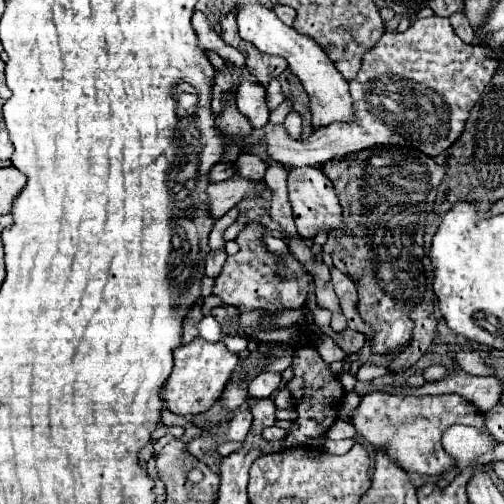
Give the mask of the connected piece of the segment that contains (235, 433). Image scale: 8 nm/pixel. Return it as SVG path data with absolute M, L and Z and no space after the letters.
M239 411L229 423L227 423L227 433L225 433L225 439L227 441L243 441L251 429L251 421L253 421L253 415L251 411Z

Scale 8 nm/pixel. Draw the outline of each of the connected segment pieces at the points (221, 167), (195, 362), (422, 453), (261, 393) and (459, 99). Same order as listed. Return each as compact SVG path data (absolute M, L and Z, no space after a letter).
M217 163L217 167L211 167L211 173L207 175L211 181L225 181L235 173L233 163Z
M195 337L187 345L179 345L173 351L173 357L175 365L169 379L161 387L161 399L169 411L179 415L197 415L207 411L223 395L223 389L237 365L237 355L229 353L223 341L209 343L201 337Z
M373 391L361 398L351 421L357 435L375 449L389 455L403 471L417 471L427 475L441 475L455 467L453 459L441 447L443 431L453 423L483 427L481 411L459 395L405 395L395 397L389 393Z
M267 371L249 383L249 395L255 399L265 399L271 397L279 389L279 385L281 385L281 375Z
M431 15L427 19L415 19L407 31L385 31L385 35L375 43L375 47L367 49L363 55L359 73L355 79L349 81L349 91L353 97L353 119L351 121L335 121L327 127L321 127L311 133L307 139L291 139L283 125L271 125L267 123L265 129L253 131L243 145L243 151L249 151L249 145L253 143L267 143L267 153L287 165L287 167L305 167L325 163L327 159L333 159L337 155L347 155L353 151L369 149L375 145L407 145L413 149L419 149L431 157L445 151L449 145L455 143L455 139L461 135L465 127L465 119L469 117L471 107L481 97L481 91L489 83L493 71L497 67L497 59L487 53L485 47L467 45L459 39L459 35L453 31L449 19Z

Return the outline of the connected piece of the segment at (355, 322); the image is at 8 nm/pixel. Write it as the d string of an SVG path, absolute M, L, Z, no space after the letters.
M323 253L323 263L325 263L325 265L329 267L329 271L331 271L331 283L333 283L333 289L335 289L335 293L337 293L337 297L339 297L341 311L343 311L347 323L349 323L349 329L359 331L359 333L363 333L365 337L371 335L369 325L363 323L363 319L359 317L359 311L357 311L358 297L355 283L353 283L345 273L341 273L341 271L333 265L331 255Z

